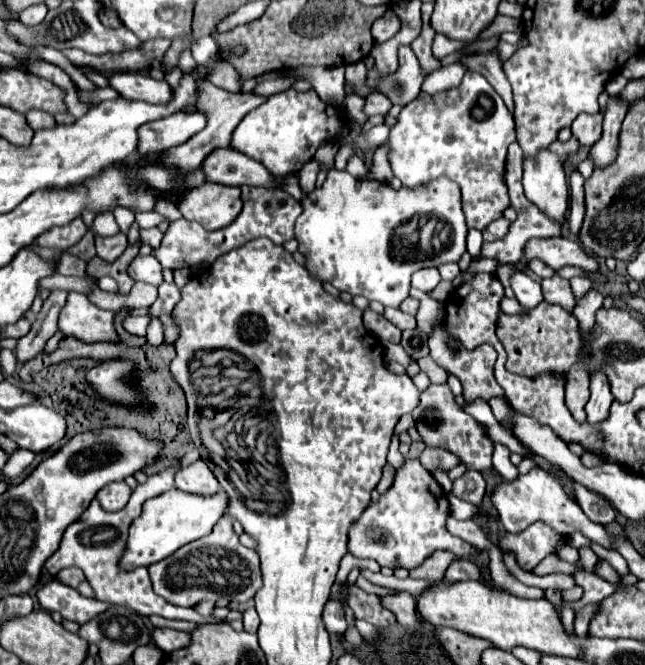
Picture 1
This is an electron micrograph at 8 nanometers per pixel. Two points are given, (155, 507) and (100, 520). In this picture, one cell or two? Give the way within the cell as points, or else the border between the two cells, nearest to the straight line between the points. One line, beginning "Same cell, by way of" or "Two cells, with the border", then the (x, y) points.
Two cells, with the border (125, 571), (119, 568), (118, 563), (125, 549), (131, 522), (141, 515), (143, 504), (149, 498), (159, 496), (159, 494), (172, 490), (174, 487)

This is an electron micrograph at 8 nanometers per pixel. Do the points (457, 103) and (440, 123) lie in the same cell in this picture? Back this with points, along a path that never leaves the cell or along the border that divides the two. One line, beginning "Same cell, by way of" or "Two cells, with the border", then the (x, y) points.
Same cell, by way of (451, 114)

